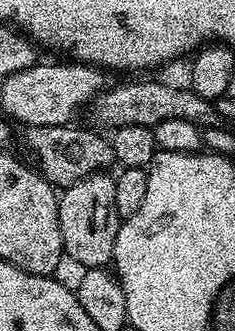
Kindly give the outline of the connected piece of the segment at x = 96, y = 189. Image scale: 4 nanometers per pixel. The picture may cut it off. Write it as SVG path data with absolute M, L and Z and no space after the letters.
M109 174L90 175L65 188L58 195L60 237L67 260L79 263L82 269L105 268L113 260L120 218L116 209L114 179Z

